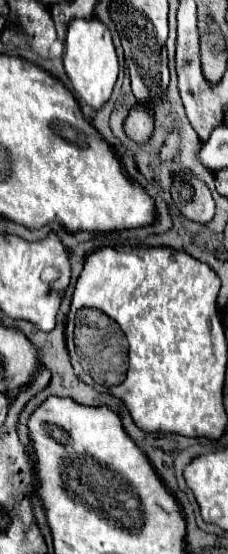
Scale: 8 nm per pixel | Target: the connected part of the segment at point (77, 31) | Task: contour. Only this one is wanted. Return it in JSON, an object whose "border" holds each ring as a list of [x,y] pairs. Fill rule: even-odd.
{"border":[[[97,17],[73,19],[67,29],[63,65],[77,95],[93,109],[101,107],[111,97],[113,85],[117,81],[117,71],[119,71],[119,61],[117,61],[117,53],[115,53],[109,27]]]}

